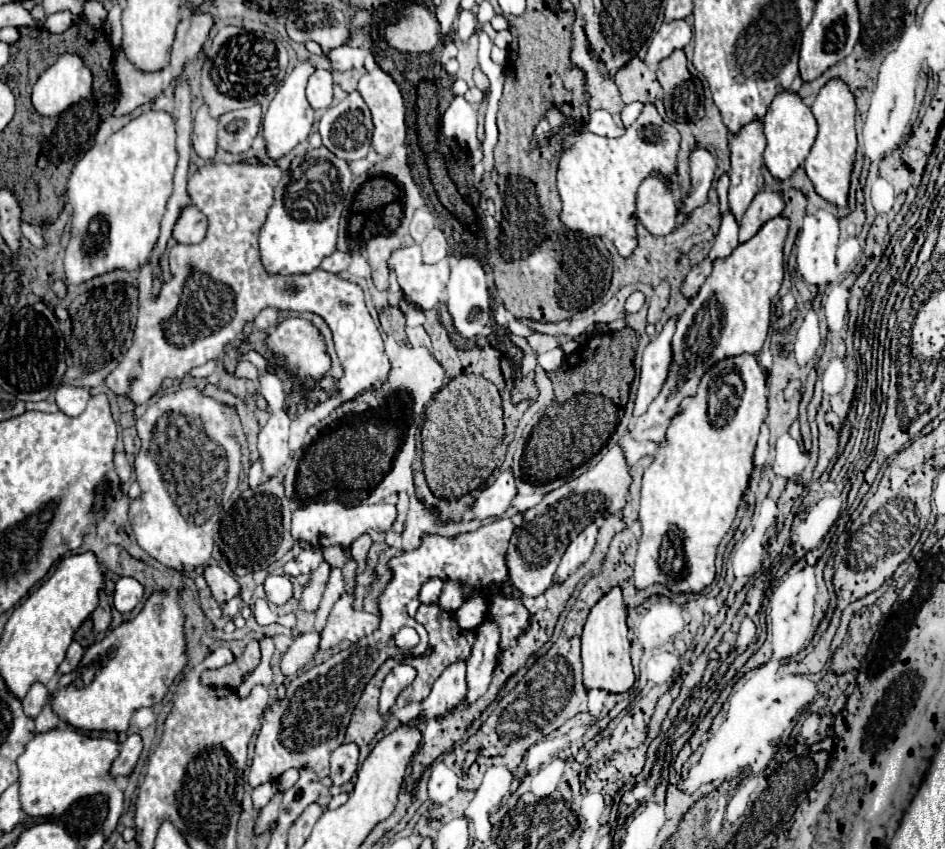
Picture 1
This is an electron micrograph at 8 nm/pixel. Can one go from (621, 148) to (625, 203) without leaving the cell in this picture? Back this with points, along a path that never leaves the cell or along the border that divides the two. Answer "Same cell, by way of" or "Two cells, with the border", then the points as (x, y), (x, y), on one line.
Same cell, by way of (626, 193)

